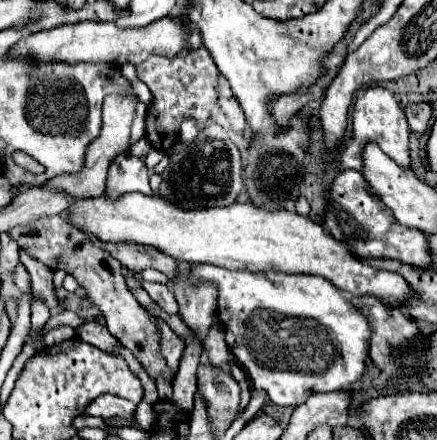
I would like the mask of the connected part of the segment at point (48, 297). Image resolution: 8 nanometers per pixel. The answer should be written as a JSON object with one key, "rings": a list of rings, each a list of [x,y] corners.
{"rings":[[[21,252],[21,262],[25,264],[27,272],[31,274],[31,290],[37,298],[41,298],[47,308],[55,308],[59,302],[57,302],[57,296],[55,296],[55,286],[53,286],[53,270],[49,266],[43,266],[41,262],[35,262],[31,258],[31,254],[23,254]]]}

